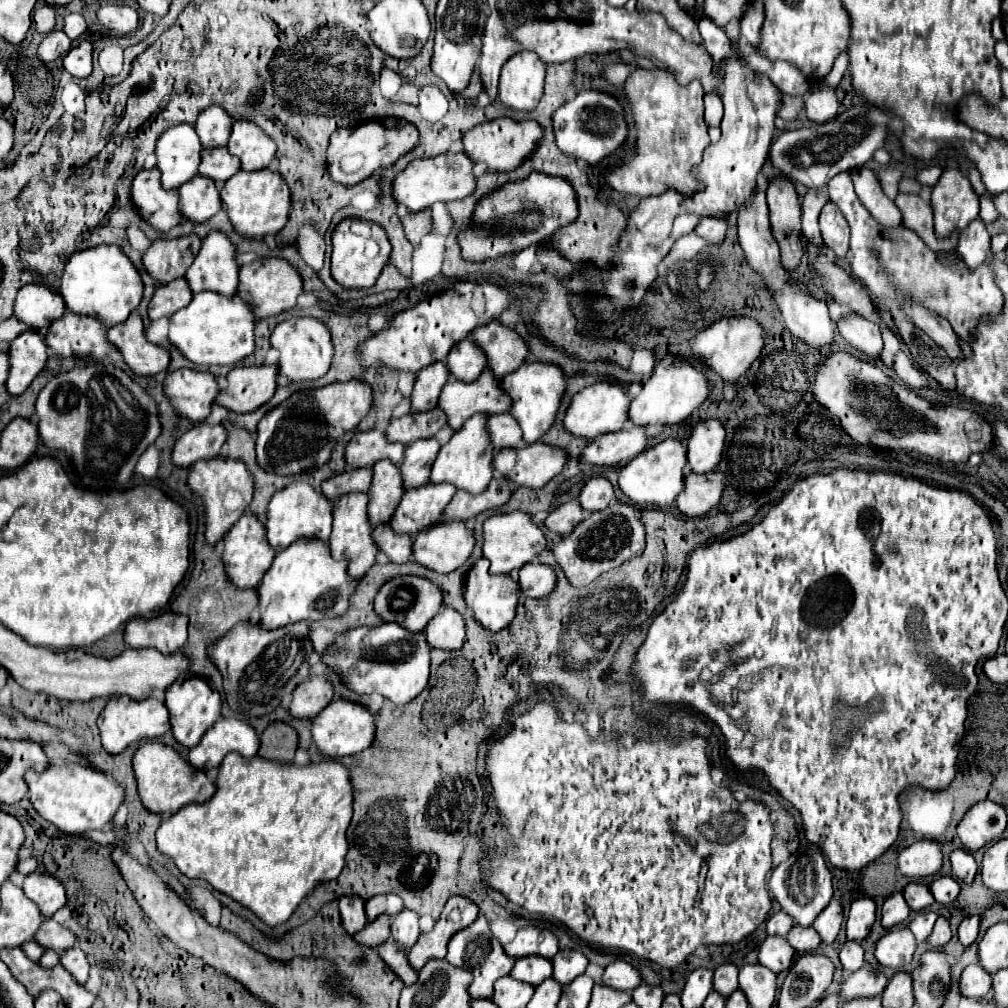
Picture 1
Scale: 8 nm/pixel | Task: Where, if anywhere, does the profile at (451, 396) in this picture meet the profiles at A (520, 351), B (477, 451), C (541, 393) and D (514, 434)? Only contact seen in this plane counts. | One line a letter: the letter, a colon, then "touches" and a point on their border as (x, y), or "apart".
A: touches (492, 374)
B: touches (470, 417)
C: touches (505, 395)
D: touches (498, 413)

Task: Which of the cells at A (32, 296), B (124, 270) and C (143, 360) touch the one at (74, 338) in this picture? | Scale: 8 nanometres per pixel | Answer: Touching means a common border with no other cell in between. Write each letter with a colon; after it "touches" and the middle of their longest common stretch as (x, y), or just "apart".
A: touches (53, 320)
B: touches (89, 317)
C: touches (109, 342)

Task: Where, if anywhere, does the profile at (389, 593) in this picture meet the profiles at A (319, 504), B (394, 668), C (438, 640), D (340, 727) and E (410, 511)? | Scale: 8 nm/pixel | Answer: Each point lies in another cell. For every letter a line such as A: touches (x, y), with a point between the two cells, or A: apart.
A: apart
B: touches (403, 627)
C: touches (432, 618)
D: apart
E: apart

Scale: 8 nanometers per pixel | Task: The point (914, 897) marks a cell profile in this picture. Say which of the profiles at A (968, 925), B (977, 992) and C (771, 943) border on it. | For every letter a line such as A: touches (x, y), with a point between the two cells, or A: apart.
A: apart
B: apart
C: apart

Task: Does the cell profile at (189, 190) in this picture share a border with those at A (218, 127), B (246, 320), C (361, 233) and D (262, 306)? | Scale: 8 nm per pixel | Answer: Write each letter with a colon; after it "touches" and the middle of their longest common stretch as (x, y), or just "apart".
A: apart
B: apart
C: apart
D: apart

